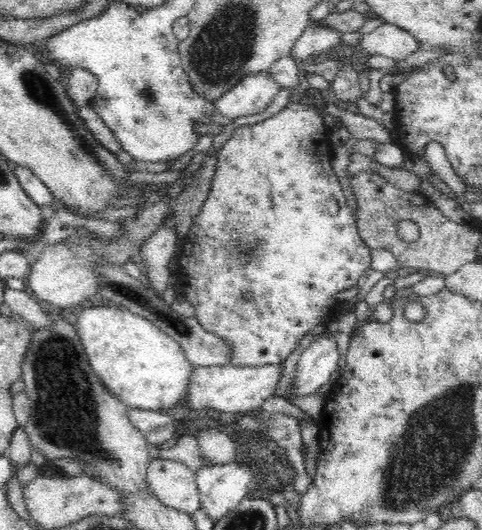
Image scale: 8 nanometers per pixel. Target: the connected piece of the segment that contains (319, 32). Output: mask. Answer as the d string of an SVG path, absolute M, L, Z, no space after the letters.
M313 24L313 26L307 27L296 40L289 55L294 60L307 62L311 61L313 56L317 56L319 52L333 53L343 48L340 39L342 34L343 32L331 30L328 26Z

